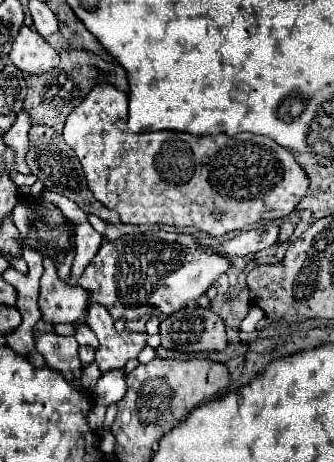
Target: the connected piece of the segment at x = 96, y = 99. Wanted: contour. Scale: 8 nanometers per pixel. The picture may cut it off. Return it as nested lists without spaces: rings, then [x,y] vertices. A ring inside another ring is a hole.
[[[100,84],[68,114],[64,124],[64,140],[80,158],[90,190],[104,206],[116,210],[124,224],[192,226],[222,236],[260,220],[288,216],[308,190],[302,166],[288,148],[268,136],[130,132],[126,112],[128,94]]]

